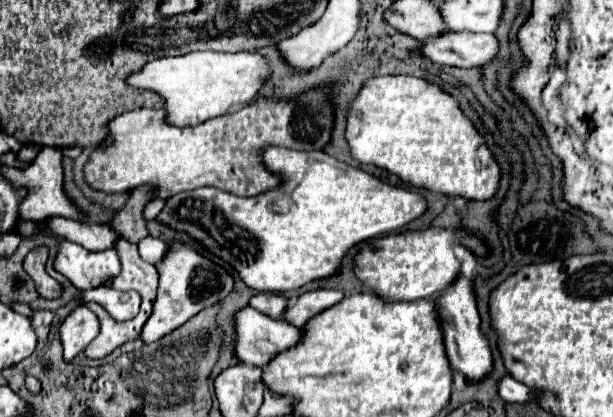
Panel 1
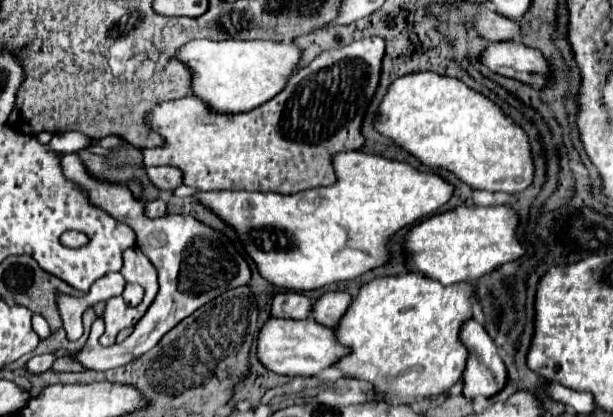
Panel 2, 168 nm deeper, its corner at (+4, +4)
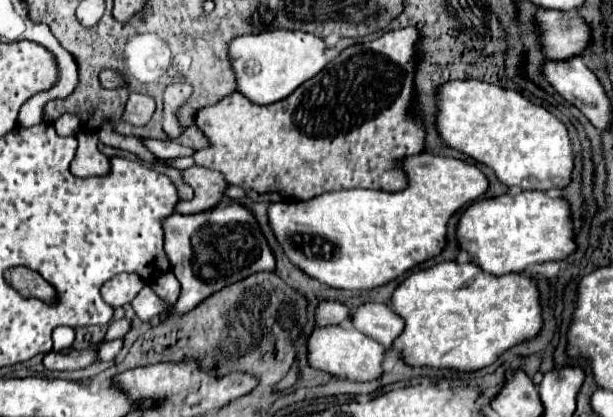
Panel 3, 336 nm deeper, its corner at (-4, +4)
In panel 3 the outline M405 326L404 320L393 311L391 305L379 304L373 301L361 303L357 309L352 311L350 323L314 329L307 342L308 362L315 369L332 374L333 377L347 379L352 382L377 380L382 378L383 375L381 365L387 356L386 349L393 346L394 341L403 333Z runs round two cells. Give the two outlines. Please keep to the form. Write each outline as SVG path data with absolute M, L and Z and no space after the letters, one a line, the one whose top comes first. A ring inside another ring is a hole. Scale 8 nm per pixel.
M369 301L352 311L350 325L372 337L380 344L391 348L398 336L403 333L405 322L393 311L391 305Z
M350 323L317 327L308 337L307 346L310 365L315 369L332 374L333 377L352 382L373 381L382 378L381 365L387 356L387 347L372 337L366 336L363 332L359 332Z

